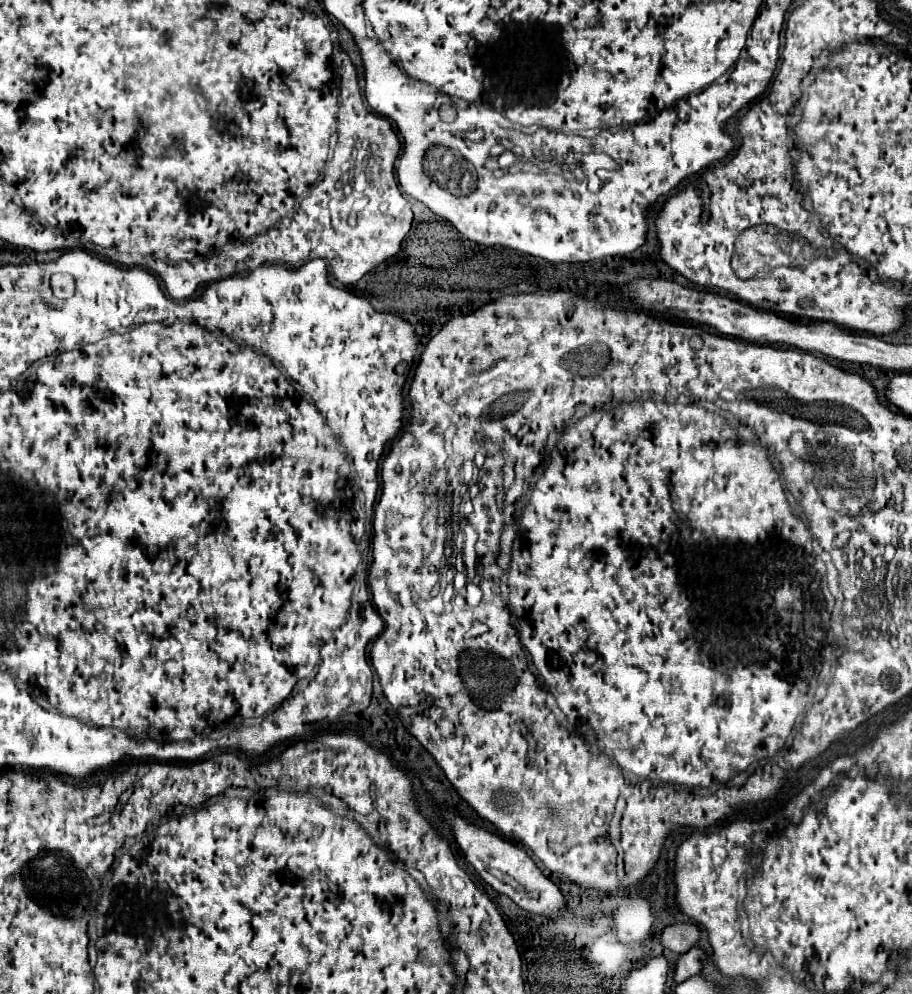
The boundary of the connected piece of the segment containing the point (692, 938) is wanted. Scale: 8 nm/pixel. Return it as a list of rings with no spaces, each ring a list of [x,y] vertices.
[[[674,923],[668,925],[662,935],[660,935],[660,943],[670,949],[672,953],[684,953],[690,947],[694,947],[700,939],[700,931],[694,923]]]

